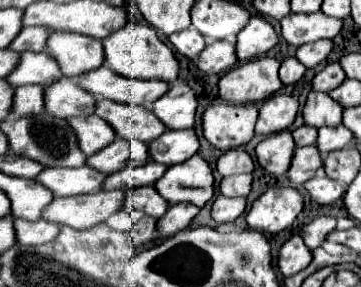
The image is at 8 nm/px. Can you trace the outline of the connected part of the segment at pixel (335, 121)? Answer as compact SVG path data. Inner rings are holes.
M311 91L307 97L307 103L303 107L303 117L307 125L313 127L337 127L341 123L341 115L343 115L343 105L335 99L329 97L329 93L317 93Z

